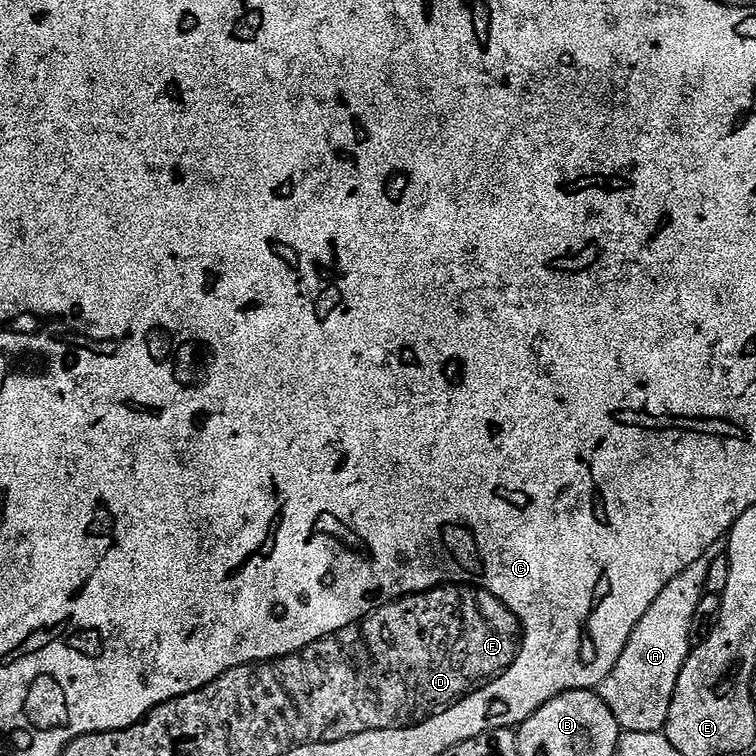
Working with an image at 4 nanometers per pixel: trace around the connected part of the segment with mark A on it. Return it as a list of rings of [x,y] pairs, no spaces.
[[[701,562],[690,566],[669,582],[666,590],[658,594],[650,610],[641,618],[639,626],[633,630],[614,670],[604,681],[604,701],[624,732],[663,733],[667,729],[678,678],[693,643],[692,626],[699,602],[705,594],[707,570],[707,563]]]

